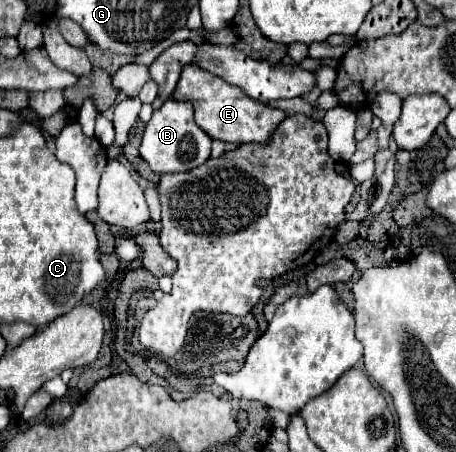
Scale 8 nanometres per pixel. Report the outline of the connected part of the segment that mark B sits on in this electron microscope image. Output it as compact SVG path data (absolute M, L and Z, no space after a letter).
M167 99L161 109L153 111L151 121L145 125L139 155L149 163L153 173L185 173L203 165L211 157L211 137L197 127L189 103Z

